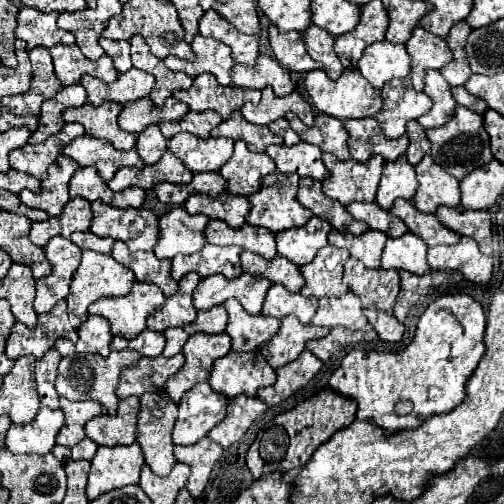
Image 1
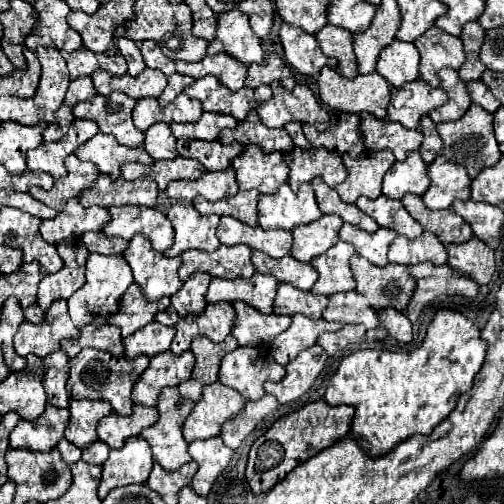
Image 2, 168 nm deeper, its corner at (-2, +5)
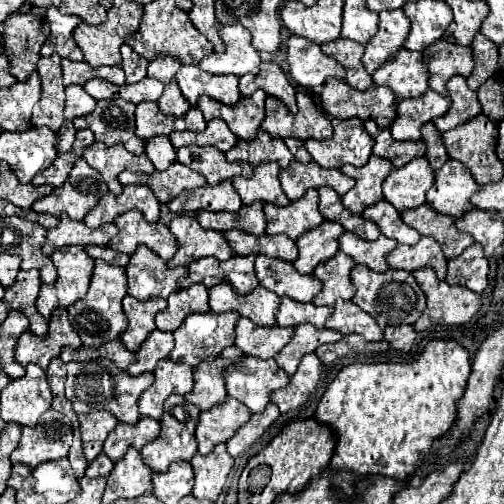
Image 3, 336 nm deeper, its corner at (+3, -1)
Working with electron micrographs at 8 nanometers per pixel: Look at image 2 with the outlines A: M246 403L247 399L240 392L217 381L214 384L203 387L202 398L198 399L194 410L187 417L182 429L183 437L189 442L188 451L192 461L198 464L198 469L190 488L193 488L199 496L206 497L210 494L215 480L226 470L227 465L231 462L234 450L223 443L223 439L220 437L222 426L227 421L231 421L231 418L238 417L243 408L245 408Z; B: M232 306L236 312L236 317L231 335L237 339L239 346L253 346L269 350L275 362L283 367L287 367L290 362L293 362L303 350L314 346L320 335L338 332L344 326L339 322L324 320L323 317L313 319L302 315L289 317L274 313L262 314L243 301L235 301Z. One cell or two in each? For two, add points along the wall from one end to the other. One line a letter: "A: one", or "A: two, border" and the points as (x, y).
A: two, border (219, 437), (213, 436), (205, 440), (195, 440), (189, 443)
B: two, border (292, 317), (288, 327), (279, 333), (269, 344), (269, 349)

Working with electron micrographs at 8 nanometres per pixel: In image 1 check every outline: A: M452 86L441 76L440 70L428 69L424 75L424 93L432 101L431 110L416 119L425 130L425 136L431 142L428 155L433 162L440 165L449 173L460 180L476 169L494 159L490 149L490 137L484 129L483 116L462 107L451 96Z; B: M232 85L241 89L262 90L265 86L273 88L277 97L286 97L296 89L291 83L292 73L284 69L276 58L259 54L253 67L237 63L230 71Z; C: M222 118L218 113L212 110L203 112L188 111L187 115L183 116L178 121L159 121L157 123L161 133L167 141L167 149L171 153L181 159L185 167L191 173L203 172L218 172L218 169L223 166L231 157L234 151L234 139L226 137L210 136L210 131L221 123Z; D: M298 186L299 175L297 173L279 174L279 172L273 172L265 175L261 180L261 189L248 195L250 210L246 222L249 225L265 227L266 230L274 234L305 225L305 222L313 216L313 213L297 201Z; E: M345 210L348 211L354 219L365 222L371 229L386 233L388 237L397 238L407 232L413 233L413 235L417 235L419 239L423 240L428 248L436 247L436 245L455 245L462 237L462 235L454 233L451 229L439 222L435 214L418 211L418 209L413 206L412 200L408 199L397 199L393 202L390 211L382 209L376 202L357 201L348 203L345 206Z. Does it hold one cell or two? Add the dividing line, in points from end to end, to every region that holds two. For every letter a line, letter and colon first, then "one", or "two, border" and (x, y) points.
A: two, border (457, 103), (454, 106), (451, 117), (446, 122), (440, 126), (425, 130)
B: one
C: two, border (210, 136), (202, 138), (183, 130), (176, 132), (168, 140)
D: one
E: two, border (389, 211), (404, 223), (408, 231)

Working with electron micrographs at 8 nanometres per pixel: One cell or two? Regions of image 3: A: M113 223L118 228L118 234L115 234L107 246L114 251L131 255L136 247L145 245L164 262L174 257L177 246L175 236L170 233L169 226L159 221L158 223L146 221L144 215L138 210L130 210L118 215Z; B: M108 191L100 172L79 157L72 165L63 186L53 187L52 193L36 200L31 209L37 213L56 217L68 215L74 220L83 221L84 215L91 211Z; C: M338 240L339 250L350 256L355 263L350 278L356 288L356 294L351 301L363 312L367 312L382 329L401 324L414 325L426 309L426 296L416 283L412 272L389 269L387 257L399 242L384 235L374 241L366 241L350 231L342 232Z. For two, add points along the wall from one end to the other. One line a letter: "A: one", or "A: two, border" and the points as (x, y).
A: one
B: one
C: two, border (355, 265), (367, 265), (375, 271), (389, 269)

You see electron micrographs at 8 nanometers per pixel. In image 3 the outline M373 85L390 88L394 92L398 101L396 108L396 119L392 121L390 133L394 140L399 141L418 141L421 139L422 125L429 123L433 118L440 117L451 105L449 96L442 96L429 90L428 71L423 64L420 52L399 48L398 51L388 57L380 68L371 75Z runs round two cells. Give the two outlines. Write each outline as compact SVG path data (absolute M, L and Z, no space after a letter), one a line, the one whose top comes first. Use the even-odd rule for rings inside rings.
M399 48L371 75L373 85L390 88L397 99L422 96L428 86L428 71L420 52Z
M426 90L417 98L399 99L396 119L389 128L392 138L399 141L420 140L422 125L446 114L450 105L449 96L442 96L434 90Z

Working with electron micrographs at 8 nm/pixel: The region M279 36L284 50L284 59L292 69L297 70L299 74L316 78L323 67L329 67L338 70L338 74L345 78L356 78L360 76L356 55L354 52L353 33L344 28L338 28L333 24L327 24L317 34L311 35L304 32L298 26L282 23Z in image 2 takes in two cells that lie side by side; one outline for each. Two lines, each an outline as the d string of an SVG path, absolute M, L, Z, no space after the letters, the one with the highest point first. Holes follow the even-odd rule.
M283 22L279 36L286 63L299 74L315 79L323 67L338 70L338 60L323 54L315 36L302 28Z
M327 24L314 34L323 54L338 60L338 74L345 78L360 76L354 52L353 33L333 24Z

